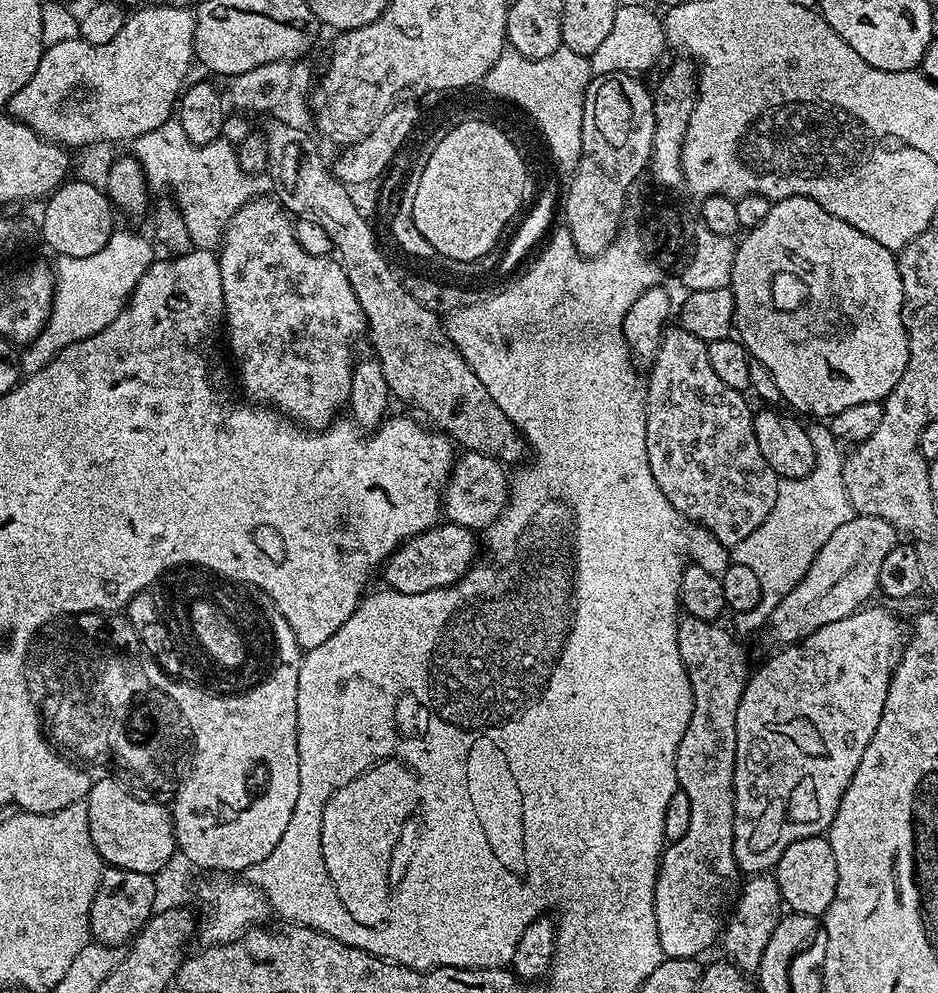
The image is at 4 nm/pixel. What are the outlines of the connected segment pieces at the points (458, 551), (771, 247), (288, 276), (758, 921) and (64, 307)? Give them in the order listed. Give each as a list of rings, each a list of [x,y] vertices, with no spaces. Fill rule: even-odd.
[[[437,522],[433,528],[420,532],[399,544],[382,568],[385,585],[402,594],[422,594],[435,588],[449,588],[468,573],[477,559],[478,536],[473,529],[451,522]],[[476,556],[476,557],[475,557]]]
[[[791,196],[773,203],[770,214],[766,214],[766,222],[747,229],[748,236],[736,245],[734,266],[732,267],[732,297],[736,307],[734,321],[735,331],[751,359],[762,362],[770,374],[774,374],[774,382],[778,382],[780,399],[789,409],[797,413],[805,412],[808,418],[831,418],[850,406],[858,406],[862,402],[883,401],[885,396],[898,386],[898,378],[902,378],[902,370],[906,370],[908,361],[908,335],[902,322],[902,278],[897,253],[891,252],[886,246],[874,242],[874,238],[862,234],[862,230],[854,230],[850,222],[842,222],[842,218],[834,218],[834,214],[826,214],[818,202],[805,196]]]
[[[255,198],[249,201],[248,204],[242,206],[229,220],[228,224],[224,228],[224,233],[218,243],[218,259],[220,262],[220,273],[222,274],[222,298],[224,299],[224,322],[223,327],[226,329],[226,348],[232,356],[236,359],[236,364],[240,367],[240,380],[238,376],[238,384],[244,387],[243,395],[247,397],[249,401],[255,402],[260,406],[271,406],[276,409],[277,412],[285,415],[290,420],[296,421],[297,424],[309,429],[319,430],[321,428],[327,428],[329,424],[333,423],[337,419],[338,413],[336,411],[341,407],[342,409],[348,403],[348,395],[350,394],[350,378],[352,377],[352,366],[354,363],[354,355],[352,356],[352,339],[356,335],[365,331],[366,325],[364,323],[364,315],[362,314],[362,306],[358,302],[358,298],[354,294],[354,290],[350,286],[350,278],[346,278],[346,270],[340,265],[339,259],[333,258],[331,255],[315,256],[314,254],[306,254],[306,250],[302,250],[302,246],[298,246],[298,238],[294,238],[294,224],[290,219],[289,213],[284,211],[283,206],[280,205],[279,200],[275,198]]]
[[[756,874],[745,879],[724,926],[722,944],[724,940],[725,953],[723,952],[723,955],[745,973],[755,973],[762,959],[762,952],[766,949],[766,944],[781,917],[782,901],[775,875]]]
[[[116,230],[106,242],[106,246],[98,250],[98,254],[90,254],[86,258],[55,257],[56,285],[52,295],[52,309],[40,336],[23,349],[20,367],[25,373],[42,370],[42,366],[49,364],[63,348],[98,334],[106,326],[110,326],[114,318],[118,318],[118,314],[132,296],[134,286],[154,263],[154,244],[148,236],[147,238]]]

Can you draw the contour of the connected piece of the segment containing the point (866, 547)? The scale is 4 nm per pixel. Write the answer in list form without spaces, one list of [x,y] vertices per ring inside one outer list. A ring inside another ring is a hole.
[[[853,515],[851,520],[842,522],[842,526],[826,538],[802,582],[772,611],[766,628],[772,631],[777,645],[796,644],[814,634],[814,630],[822,630],[822,626],[830,626],[830,622],[838,622],[838,618],[846,618],[865,607],[871,601],[868,599],[877,595],[882,561],[897,543],[896,528],[890,526],[890,522],[882,522],[882,518]]]

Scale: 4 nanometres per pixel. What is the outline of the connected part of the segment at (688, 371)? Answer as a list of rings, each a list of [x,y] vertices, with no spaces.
[[[679,326],[671,328],[669,327],[661,335],[658,350],[650,361],[652,369],[649,370],[648,376],[646,372],[646,458],[650,462],[650,474],[654,474],[654,482],[658,482],[658,490],[666,494],[666,502],[670,502],[674,510],[678,510],[688,520],[700,524],[706,530],[710,530],[710,534],[714,534],[718,542],[722,542],[725,546],[734,546],[742,542],[742,538],[750,538],[750,534],[754,534],[754,530],[758,530],[758,526],[766,522],[770,510],[774,510],[780,480],[774,474],[774,470],[770,470],[766,458],[762,458],[762,450],[758,450],[758,438],[754,438],[752,425],[754,412],[753,409],[748,409],[748,404],[744,401],[745,393],[722,382],[717,365],[715,363],[712,365],[712,356],[708,353],[709,345],[702,338],[690,334],[685,328]]]

